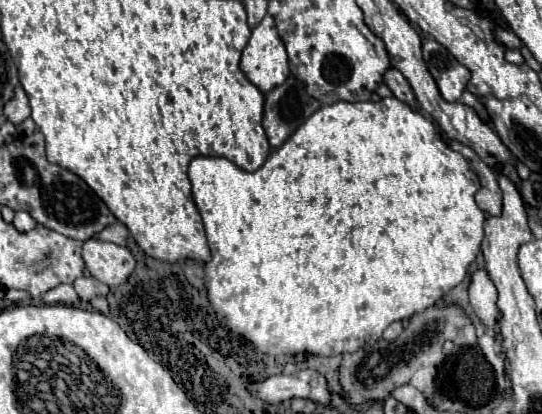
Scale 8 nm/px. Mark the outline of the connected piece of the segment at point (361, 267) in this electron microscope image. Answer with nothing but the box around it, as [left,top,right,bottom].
[189,97,487,357]

